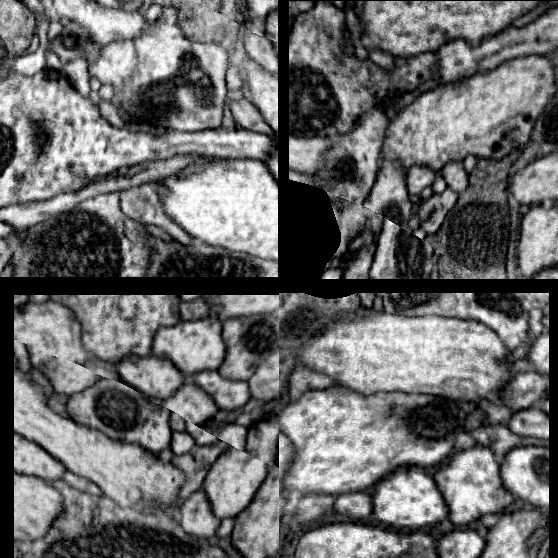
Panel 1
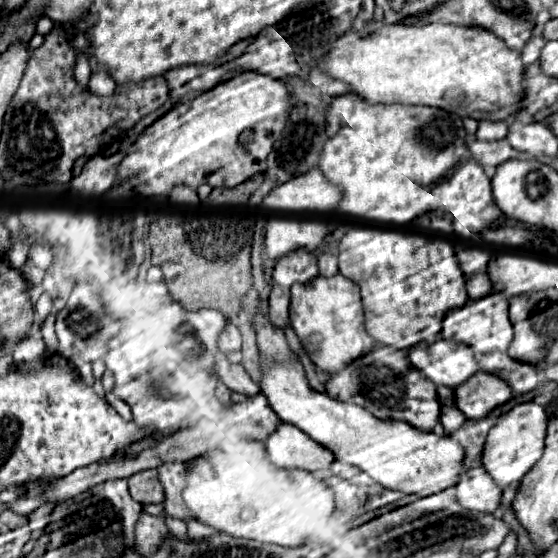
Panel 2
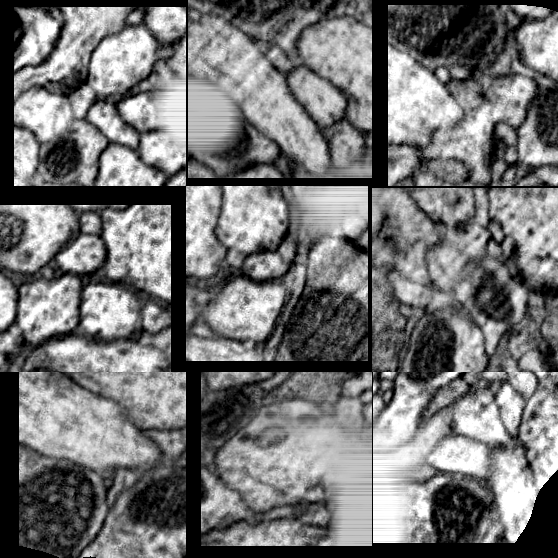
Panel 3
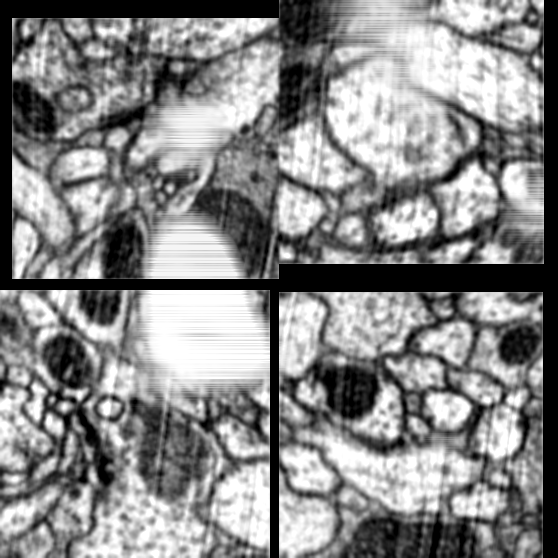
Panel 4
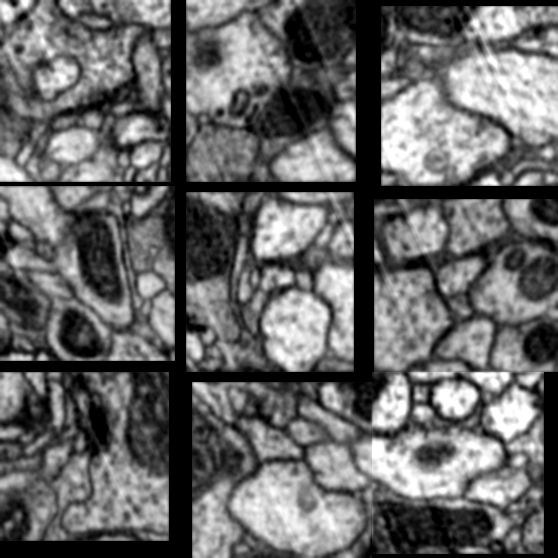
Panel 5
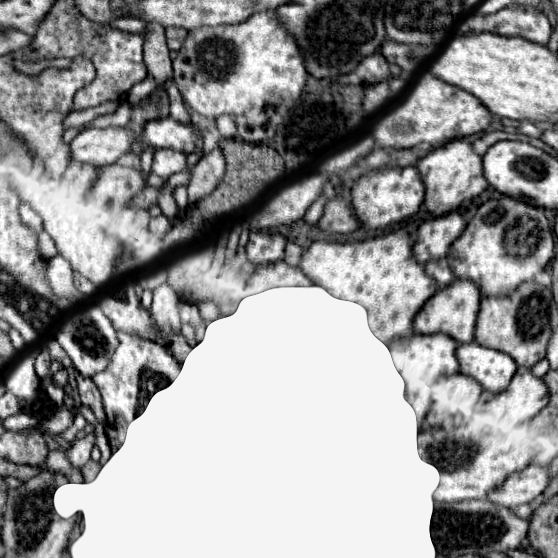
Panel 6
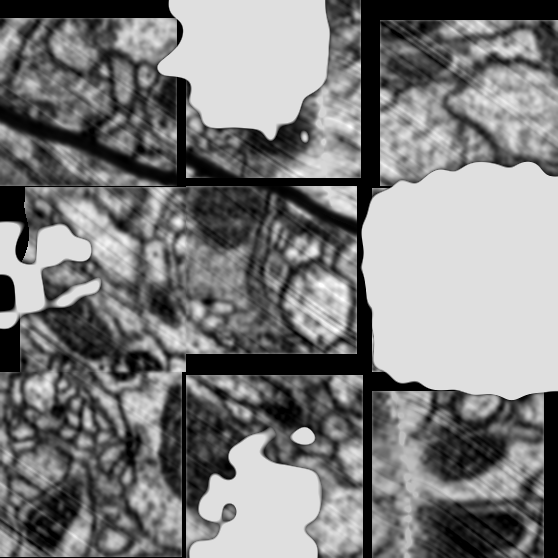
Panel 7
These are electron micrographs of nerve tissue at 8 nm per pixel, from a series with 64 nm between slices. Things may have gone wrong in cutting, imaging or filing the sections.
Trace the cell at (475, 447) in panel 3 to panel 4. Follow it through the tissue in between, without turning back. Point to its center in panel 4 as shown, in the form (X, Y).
(78, 165)

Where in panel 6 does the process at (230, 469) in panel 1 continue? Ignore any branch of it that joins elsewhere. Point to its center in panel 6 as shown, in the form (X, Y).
(527, 396)

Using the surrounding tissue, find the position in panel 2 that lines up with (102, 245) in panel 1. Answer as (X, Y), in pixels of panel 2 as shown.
(113, 529)

